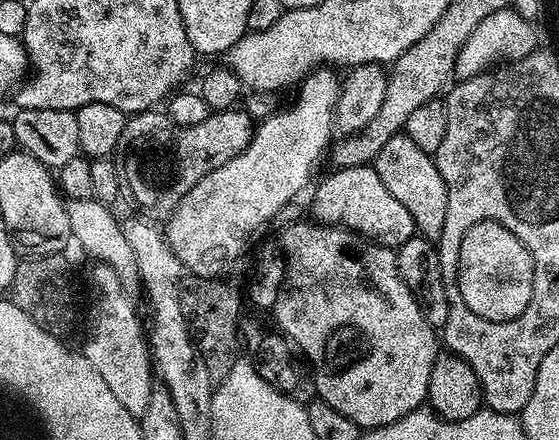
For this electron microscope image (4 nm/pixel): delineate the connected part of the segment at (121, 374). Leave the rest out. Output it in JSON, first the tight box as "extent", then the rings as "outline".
{"extent":[82,262,154,417],"outline":[[[99,262],[92,264],[92,284],[96,287],[96,305],[92,308],[92,325],[88,328],[88,333],[84,336],[84,348],[82,355],[94,370],[98,370],[99,376],[106,381],[106,386],[114,393],[114,398],[122,402],[130,414],[139,417],[145,410],[149,402],[149,396],[154,386],[153,363],[150,357],[150,340],[146,335],[146,328],[140,325],[140,320],[136,317],[136,312],[132,309],[133,297],[124,289],[118,274],[110,270],[110,266]]]}

